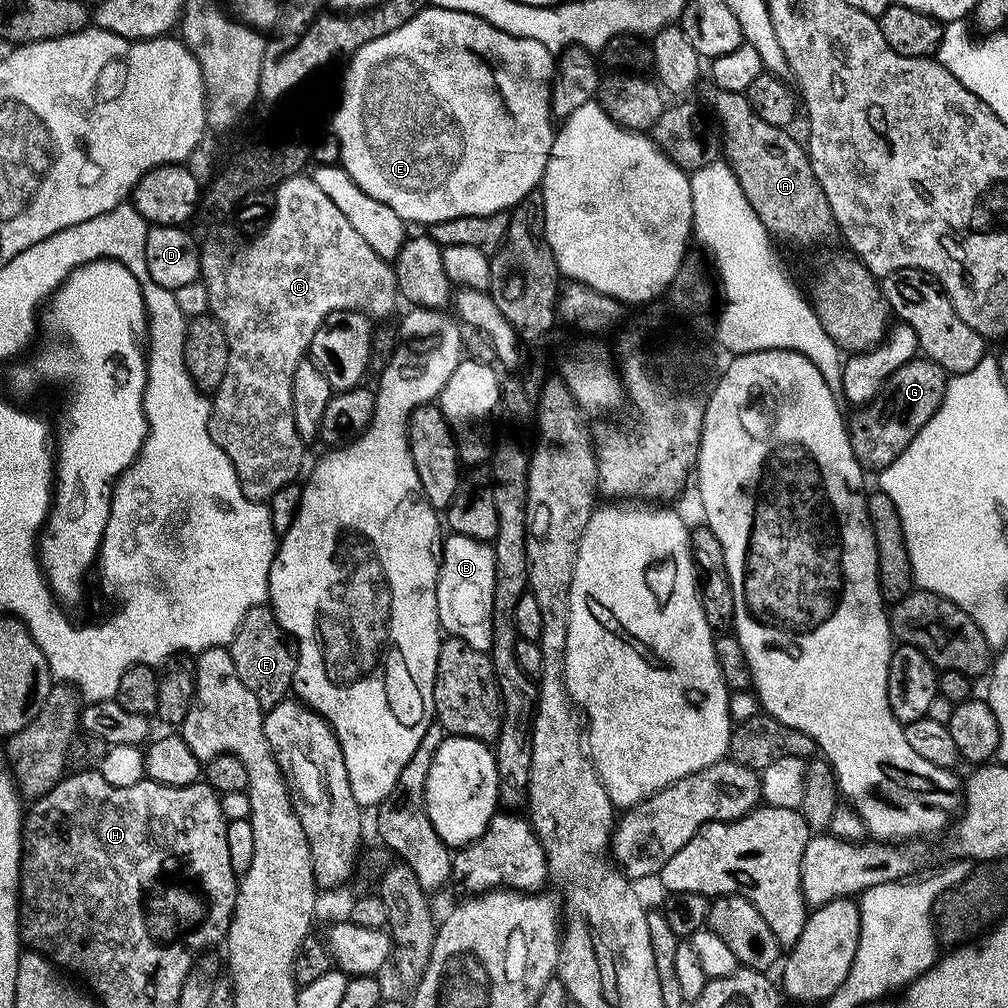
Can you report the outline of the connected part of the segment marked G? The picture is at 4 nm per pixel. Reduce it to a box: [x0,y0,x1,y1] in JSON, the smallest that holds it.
[847,358,949,470]

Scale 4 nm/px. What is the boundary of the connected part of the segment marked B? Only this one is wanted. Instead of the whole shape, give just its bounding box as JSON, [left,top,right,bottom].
[436,533,495,652]

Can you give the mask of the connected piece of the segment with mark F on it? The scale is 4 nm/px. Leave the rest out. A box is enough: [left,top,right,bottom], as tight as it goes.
[230,606,296,708]

